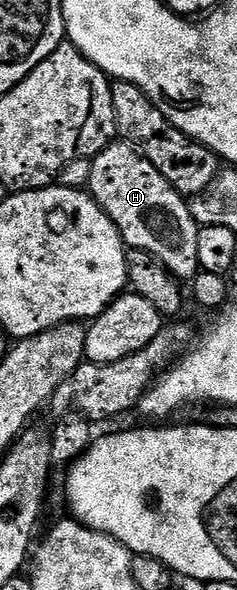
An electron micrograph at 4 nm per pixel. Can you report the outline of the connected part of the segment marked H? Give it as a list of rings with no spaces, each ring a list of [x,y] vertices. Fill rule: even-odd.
[[[114,142],[92,157],[93,169],[87,191],[108,214],[130,249],[154,256],[176,276],[189,282],[197,275],[199,262],[199,225],[189,209],[189,200],[159,174],[159,170],[132,143]]]

